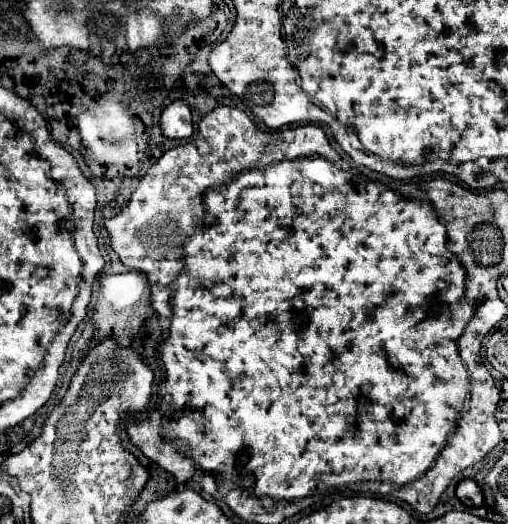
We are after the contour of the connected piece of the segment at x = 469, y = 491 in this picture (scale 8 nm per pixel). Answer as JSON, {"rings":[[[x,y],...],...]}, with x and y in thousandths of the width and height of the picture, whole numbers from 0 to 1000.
{"rings":[[[923,912],[907,916],[907,920],[900,924],[896,943],[900,943],[900,950],[904,950],[915,966],[927,966],[927,969],[951,966],[951,943],[947,943],[947,931],[935,924],[935,916],[923,916]]]}

